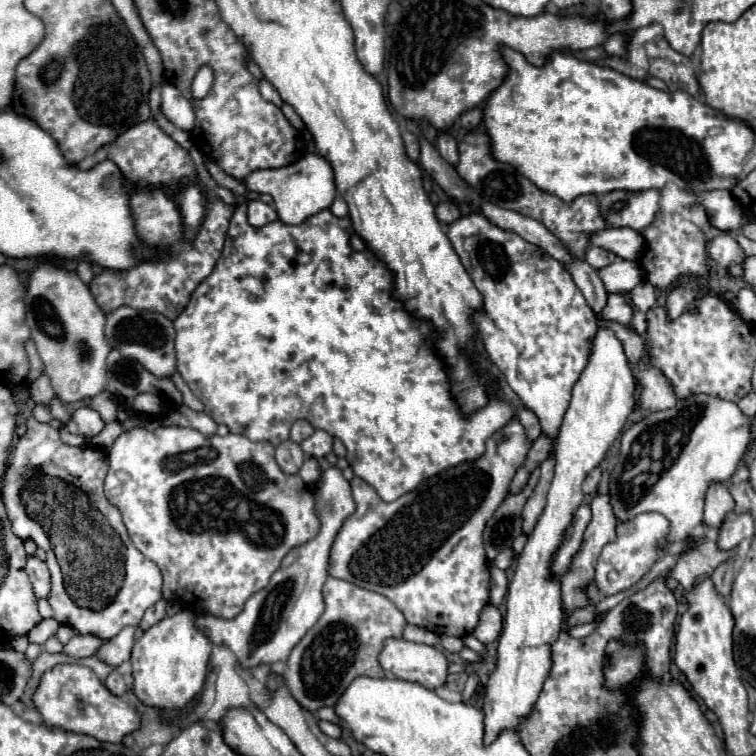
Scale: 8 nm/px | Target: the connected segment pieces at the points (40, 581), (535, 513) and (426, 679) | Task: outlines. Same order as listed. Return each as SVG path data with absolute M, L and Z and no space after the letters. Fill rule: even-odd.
M28 556L26 574L30 576L30 582L34 586L34 594L38 598L46 598L50 592L50 572L48 572L46 562L42 562L38 556Z
M552 454L546 462L542 462L540 470L542 470L540 482L538 482L536 488L532 490L532 494L530 494L530 498L526 500L524 510L522 510L522 532L524 532L526 536L532 534L534 526L536 526L536 522L538 522L544 506L546 506L546 492L548 492L548 488L550 488L552 472L554 472L554 454Z
M390 638L380 654L380 662L384 670L392 672L400 680L418 682L430 690L446 684L448 662L434 646Z

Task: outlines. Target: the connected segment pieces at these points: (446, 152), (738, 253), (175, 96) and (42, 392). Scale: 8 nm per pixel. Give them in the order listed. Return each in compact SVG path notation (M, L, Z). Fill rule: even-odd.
M440 132L440 134L438 134L438 144L436 144L436 148L438 148L440 156L442 156L448 164L452 164L452 166L458 164L458 146L456 146L456 140L454 140L450 134Z
M718 234L708 242L708 254L712 260L716 260L722 268L734 264L734 262L744 262L744 252L738 246L736 238L730 234Z
M162 84L162 114L176 124L182 130L192 130L194 128L194 110L190 102L172 86L172 84Z
M42 374L40 378L36 378L30 386L28 386L28 390L30 390L30 396L32 396L32 400L36 402L36 404L42 404L42 406L50 406L50 400L54 398L54 390L52 390L52 386L50 386L50 380Z

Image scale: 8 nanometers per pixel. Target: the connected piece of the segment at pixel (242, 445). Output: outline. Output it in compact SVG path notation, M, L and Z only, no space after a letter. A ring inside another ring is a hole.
M160 426L156 430L144 430L144 428L134 428L130 432L122 432L110 452L110 468L104 480L104 492L106 498L120 510L126 530L134 542L134 546L152 562L158 564L162 576L164 576L164 588L162 588L162 596L166 602L178 604L184 610L192 610L198 614L198 608L206 614L218 616L218 618L234 618L236 614L242 612L242 606L246 604L246 600L256 594L258 590L262 590L270 576L280 568L282 558L292 550L298 548L302 544L306 544L308 540L312 540L318 530L320 530L320 520L316 516L314 510L314 492L306 492L308 486L306 482L302 482L302 478L298 474L284 474L280 470L280 466L274 460L274 446L268 442L252 442L242 434L228 434L228 436L204 436L194 428L180 428L180 426Z

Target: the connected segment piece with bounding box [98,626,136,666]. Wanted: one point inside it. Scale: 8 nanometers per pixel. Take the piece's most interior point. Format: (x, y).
(115, 651)

